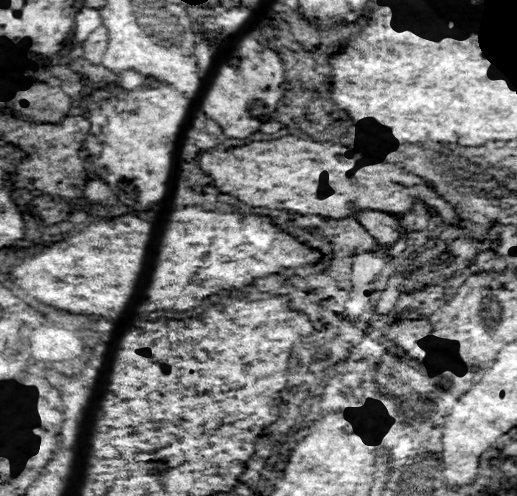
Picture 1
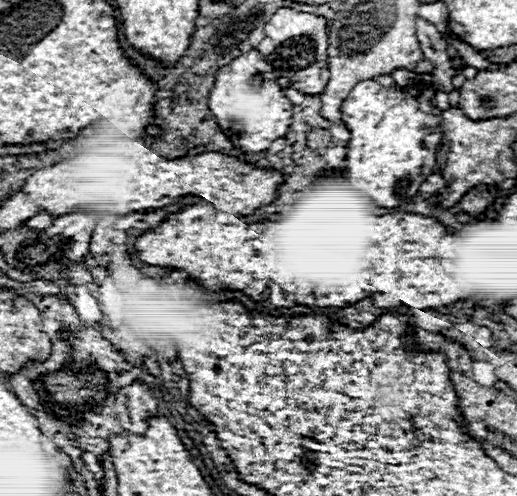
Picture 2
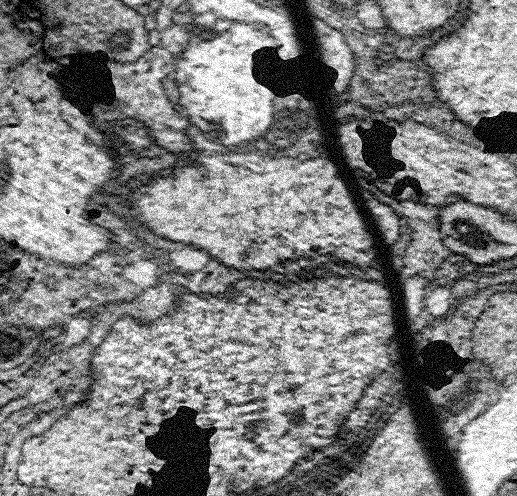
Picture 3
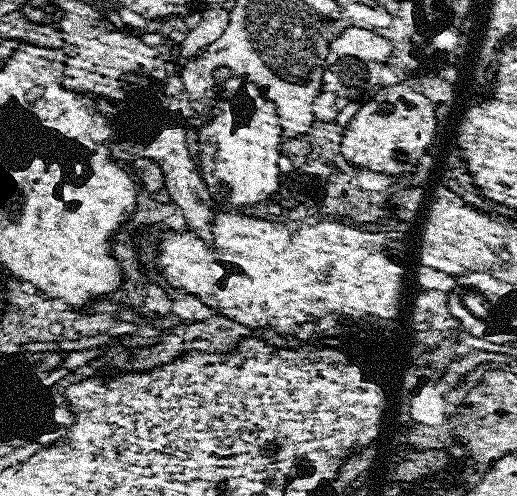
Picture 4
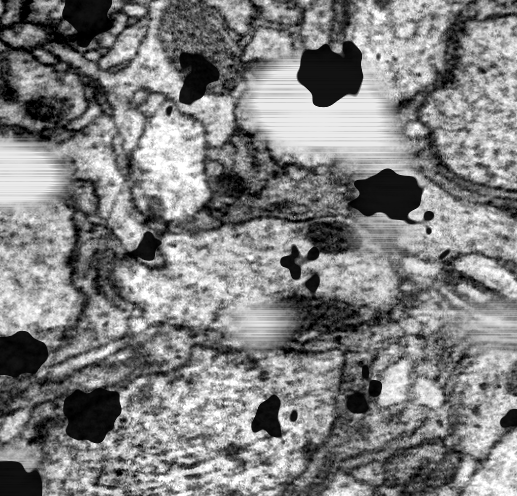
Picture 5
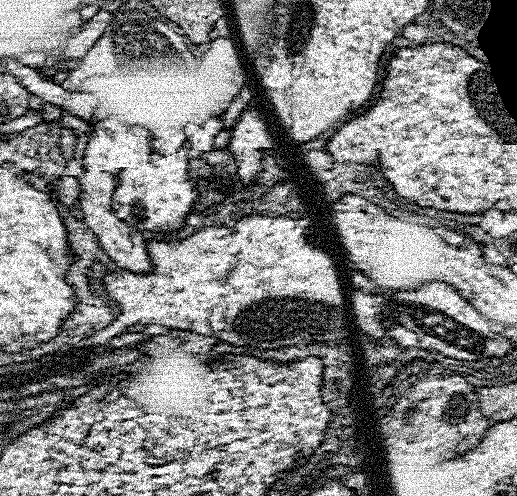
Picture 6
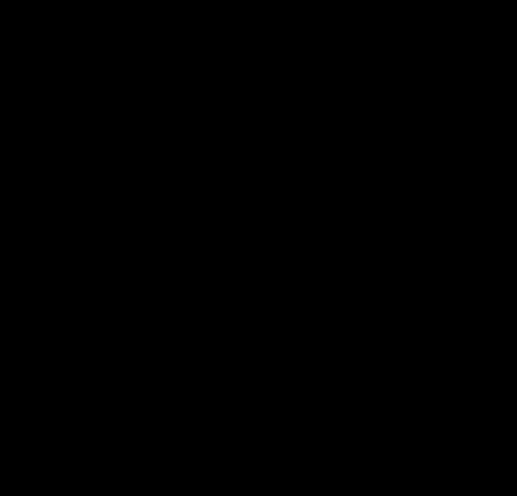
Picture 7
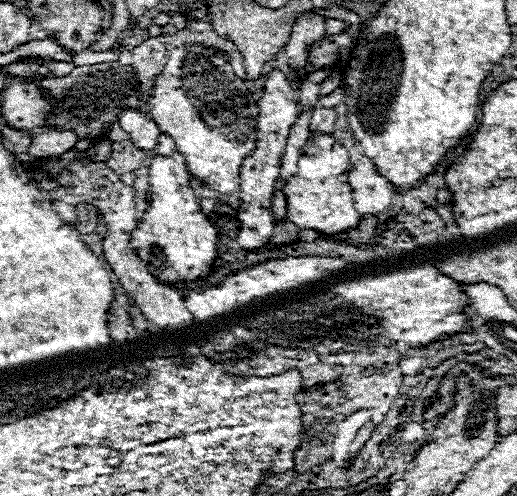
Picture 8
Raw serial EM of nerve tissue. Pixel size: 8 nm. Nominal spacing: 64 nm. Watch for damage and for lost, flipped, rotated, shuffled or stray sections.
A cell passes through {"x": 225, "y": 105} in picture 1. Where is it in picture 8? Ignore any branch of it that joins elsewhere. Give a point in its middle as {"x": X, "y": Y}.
{"x": 320, "y": 201}

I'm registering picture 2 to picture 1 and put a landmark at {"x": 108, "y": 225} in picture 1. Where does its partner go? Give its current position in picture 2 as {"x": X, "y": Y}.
{"x": 427, "y": 217}

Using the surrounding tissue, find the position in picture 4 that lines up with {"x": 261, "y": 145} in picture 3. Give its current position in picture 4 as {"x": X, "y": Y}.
{"x": 264, "y": 204}

